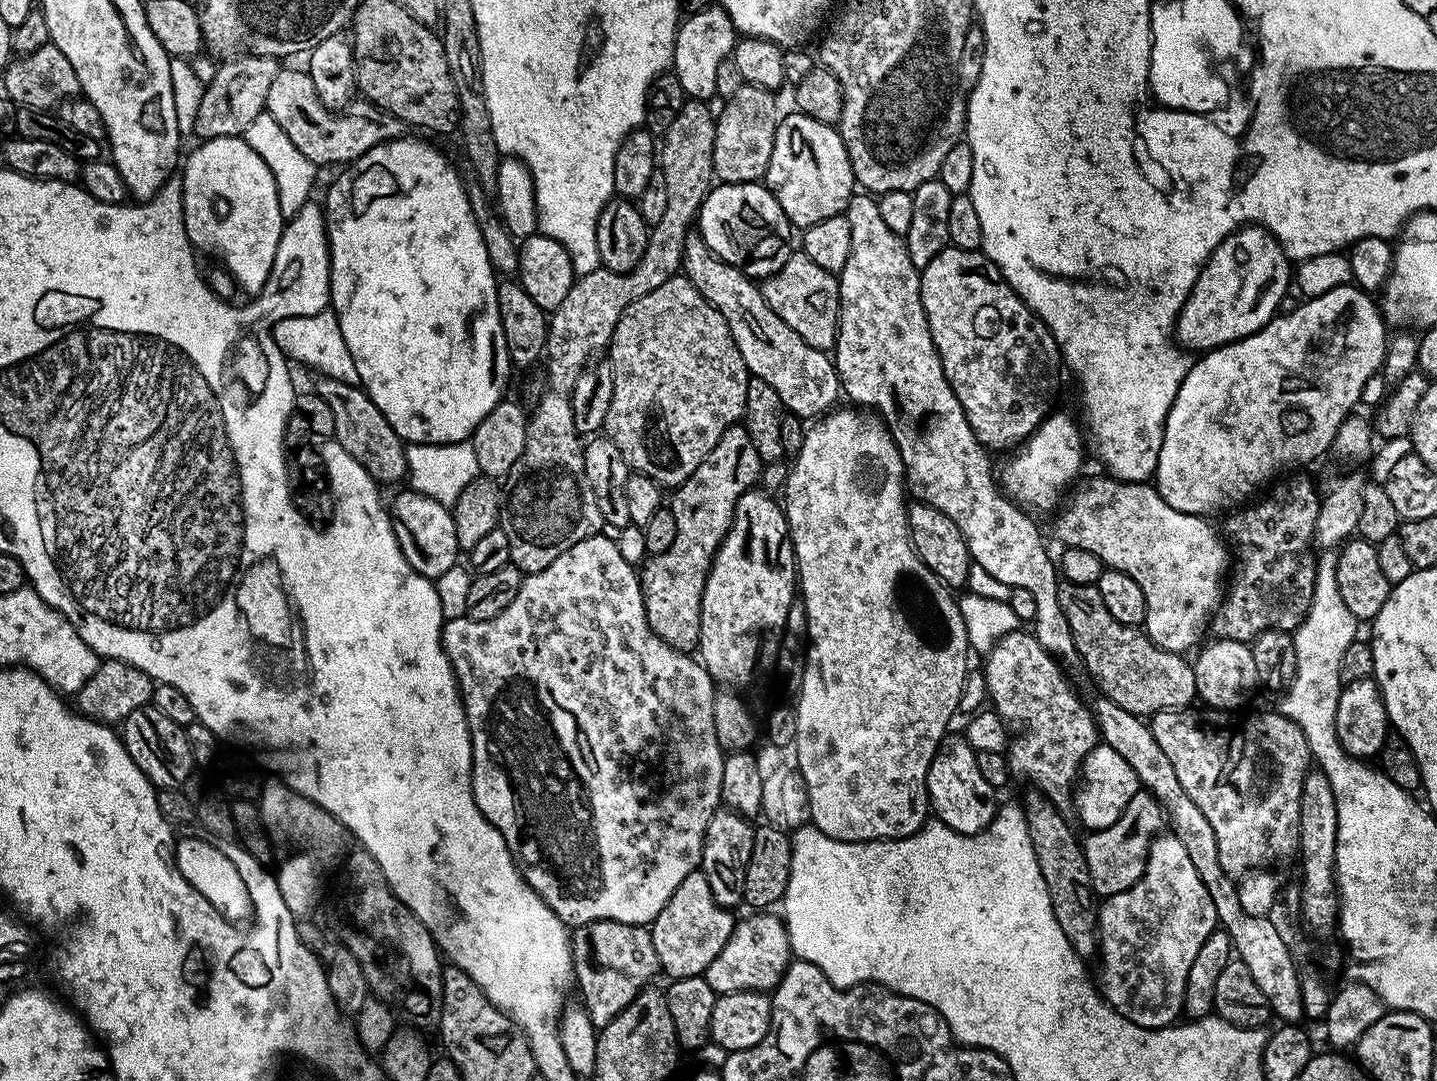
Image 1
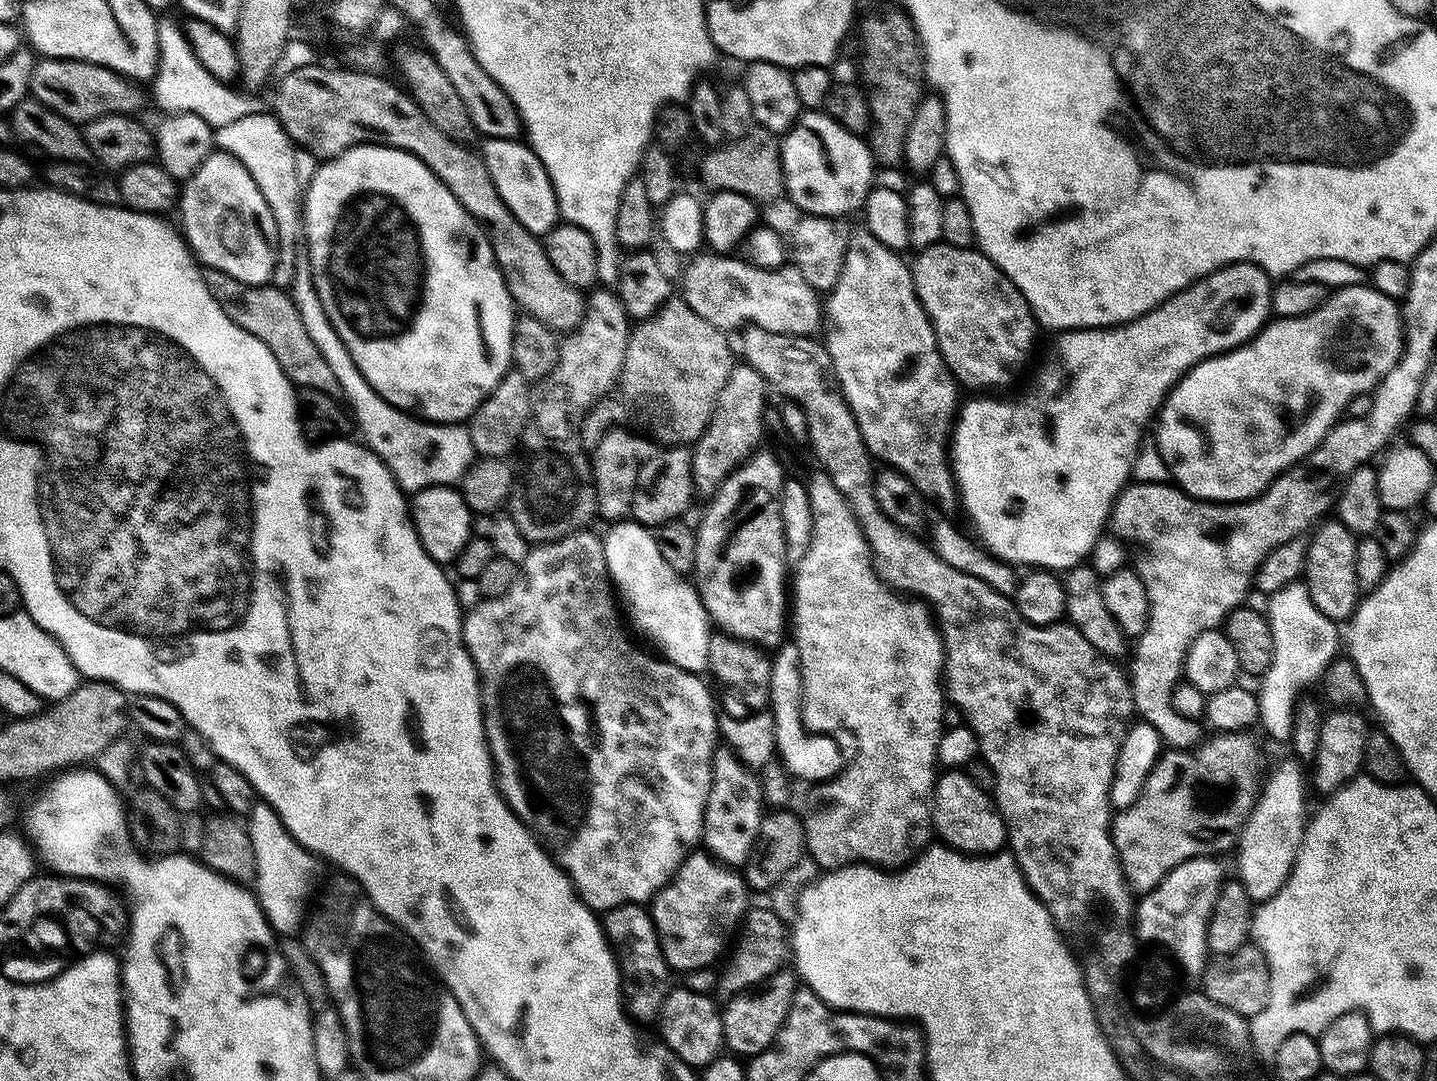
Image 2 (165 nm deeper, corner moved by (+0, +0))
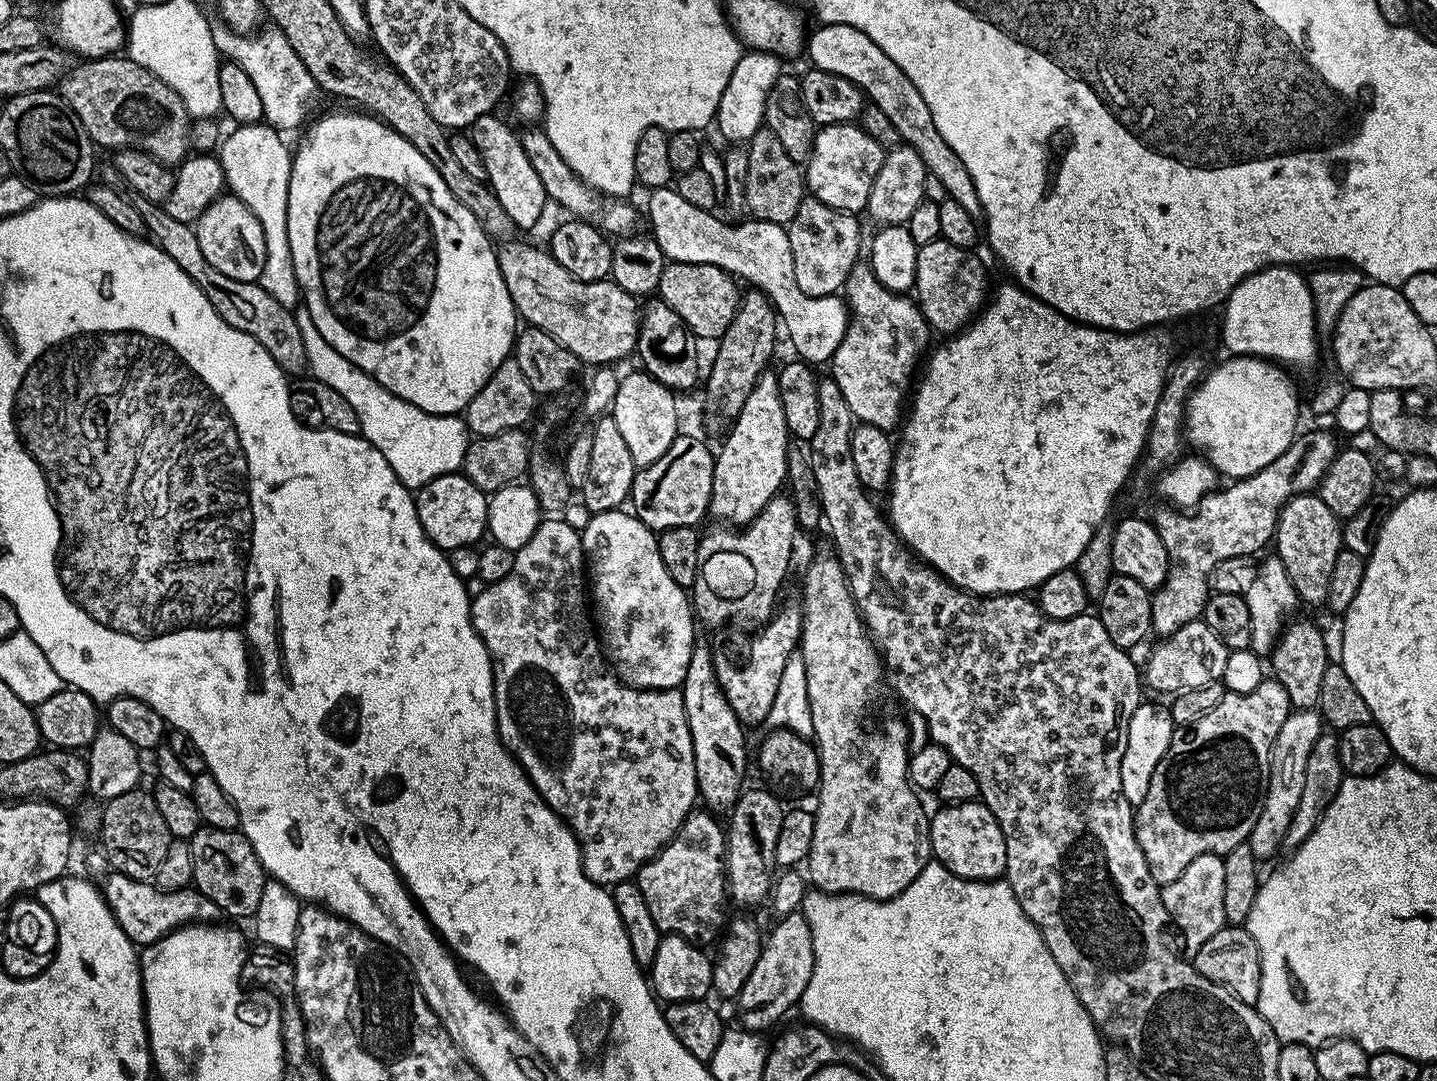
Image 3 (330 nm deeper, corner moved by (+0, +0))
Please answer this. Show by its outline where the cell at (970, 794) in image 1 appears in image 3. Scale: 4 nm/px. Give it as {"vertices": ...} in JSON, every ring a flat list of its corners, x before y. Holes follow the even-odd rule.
{"vertices":[[982,802,971,804,949,804,941,807,937,816,931,817,928,825,933,857,963,880,999,880,1006,872,1006,842,1000,824,994,814]]}

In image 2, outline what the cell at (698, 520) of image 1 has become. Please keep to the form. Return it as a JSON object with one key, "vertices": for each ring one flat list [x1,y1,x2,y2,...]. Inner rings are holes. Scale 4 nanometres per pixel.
{"vertices":[[746,362,733,363,730,378,726,378,726,386,722,386,722,394,718,394,716,399,716,409,712,411,710,422,691,449,692,486,697,497,711,498,726,477,757,451,756,443,766,432,764,392,764,379,754,366]]}

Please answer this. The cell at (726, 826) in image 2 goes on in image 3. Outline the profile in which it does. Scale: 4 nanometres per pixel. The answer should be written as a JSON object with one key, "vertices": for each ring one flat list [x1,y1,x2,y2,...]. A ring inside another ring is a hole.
{"vertices":[[703,642,693,647,682,691,694,742,696,790,705,809,721,814,734,808,746,788,744,775,748,772,748,740,744,737,745,725,741,724,738,714,734,714,730,702,726,702,726,694,716,681,712,654,713,649,707,648]]}

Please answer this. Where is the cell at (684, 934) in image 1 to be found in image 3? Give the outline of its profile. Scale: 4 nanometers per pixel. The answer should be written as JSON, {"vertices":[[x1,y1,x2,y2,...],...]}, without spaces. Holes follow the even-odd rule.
{"vertices":[[693,810,682,822,674,839,665,844,660,853,638,869,634,882,642,890,642,898,646,898,646,910,650,910,650,918,654,918,654,926,666,936,681,936,686,942,701,946,715,945,721,939,726,928,724,903,728,904,728,877,725,873,728,842,725,829,720,828,717,817,708,810]]}

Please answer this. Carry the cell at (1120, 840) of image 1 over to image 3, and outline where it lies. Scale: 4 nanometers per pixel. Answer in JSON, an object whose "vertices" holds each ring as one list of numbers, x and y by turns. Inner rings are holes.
{"vertices":[[1265,678,1257,688,1250,690,1250,694,1243,696,1237,692,1228,692,1222,698,1222,702,1218,706,1214,706,1214,710,1202,714,1194,722,1179,725,1173,731,1170,746,1166,750,1162,762,1158,762,1158,770,1154,770,1154,778,1150,778,1150,790,1146,790,1146,798,1142,798,1142,802,1135,805,1134,808,1138,846,1142,846,1146,866,1150,866,1150,874,1156,884,1163,886,1174,882,1174,878,1178,878,1182,874,1182,870,1186,870,1186,866,1190,866,1190,862,1194,862,1194,858,1198,858,1202,854,1225,856,1230,850,1234,850,1234,846,1247,841,1250,830,1254,830,1254,822,1258,822,1258,814,1262,814,1270,778,1274,738,1278,738,1278,730,1282,730,1282,722,1286,722,1288,713,1291,711,1293,711,1293,706,1290,698,1286,698,1286,690,1282,690,1282,686,1275,678]]}

